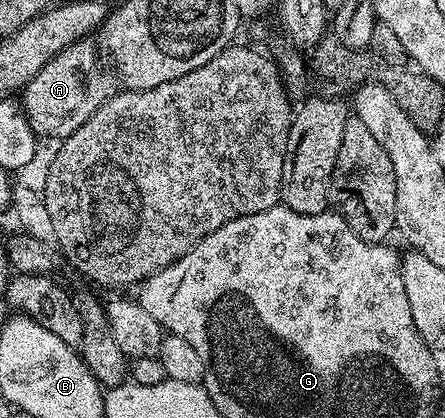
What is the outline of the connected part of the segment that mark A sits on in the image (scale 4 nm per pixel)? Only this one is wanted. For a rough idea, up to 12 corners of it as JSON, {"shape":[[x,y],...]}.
{"shape":[[88,39],[54,55],[20,105],[37,138],[74,135],[118,92]]}

